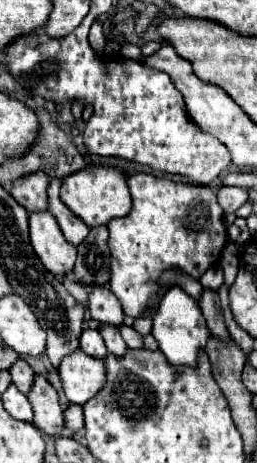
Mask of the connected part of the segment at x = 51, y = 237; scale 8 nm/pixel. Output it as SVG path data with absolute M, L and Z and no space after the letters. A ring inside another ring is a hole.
M49 211L29 213L29 239L47 271L63 275L73 269L77 249L65 241L57 219Z

